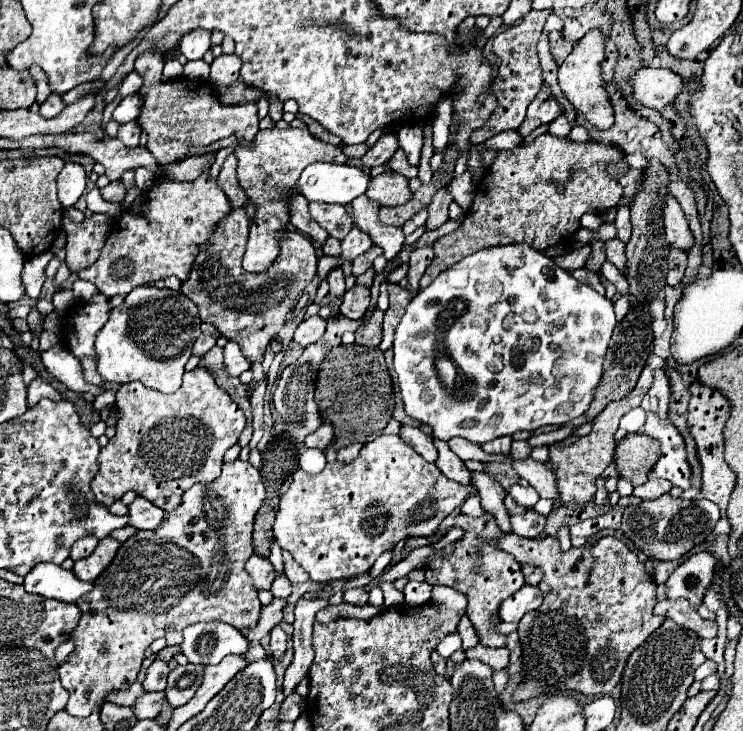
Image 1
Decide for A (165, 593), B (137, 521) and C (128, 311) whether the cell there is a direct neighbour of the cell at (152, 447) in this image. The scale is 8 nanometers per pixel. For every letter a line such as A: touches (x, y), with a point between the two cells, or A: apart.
A: touches (196, 483)
B: touches (151, 502)
C: touches (155, 389)

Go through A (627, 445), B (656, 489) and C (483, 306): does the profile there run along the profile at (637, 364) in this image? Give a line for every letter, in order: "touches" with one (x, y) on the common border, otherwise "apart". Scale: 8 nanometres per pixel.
A: apart
B: apart
C: touches (602, 369)

